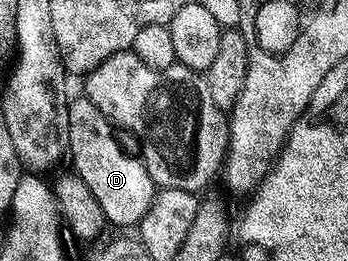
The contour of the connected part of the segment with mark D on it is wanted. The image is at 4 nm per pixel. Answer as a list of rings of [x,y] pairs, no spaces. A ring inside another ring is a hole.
[[[78,96],[74,103],[66,106],[68,116],[68,158],[74,161],[73,173],[88,184],[88,192],[96,196],[96,204],[104,212],[107,223],[113,226],[137,227],[152,204],[156,187],[148,176],[146,163],[141,157],[125,154],[120,143],[114,139],[115,131],[107,120],[85,96]]]

